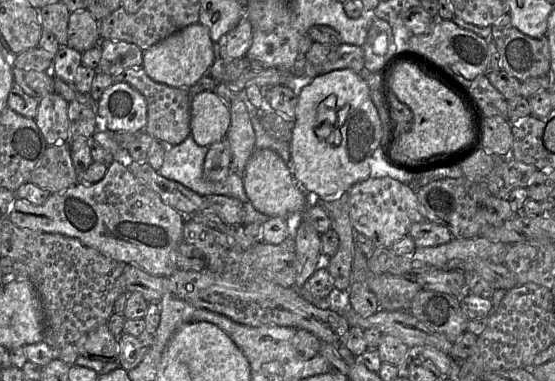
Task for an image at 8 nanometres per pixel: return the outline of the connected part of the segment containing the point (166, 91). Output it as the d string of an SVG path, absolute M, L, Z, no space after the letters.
M143 67L128 68L113 77L114 83L128 83L147 101L147 124L144 132L166 146L178 145L190 135L190 96L188 88L171 87L151 79Z

